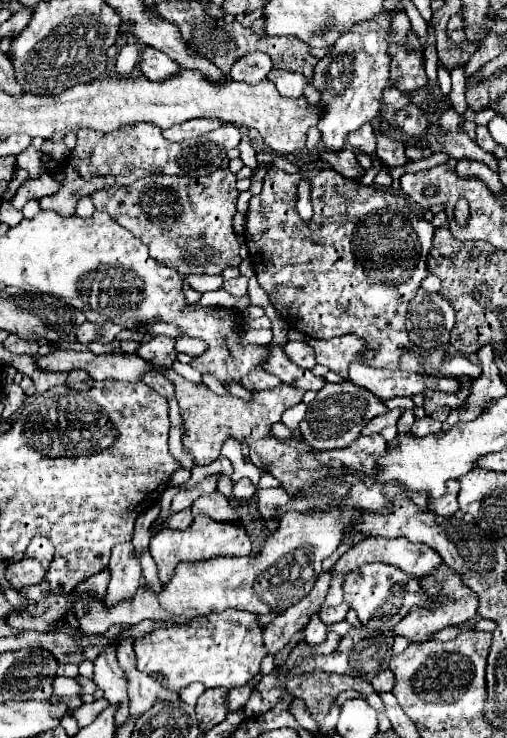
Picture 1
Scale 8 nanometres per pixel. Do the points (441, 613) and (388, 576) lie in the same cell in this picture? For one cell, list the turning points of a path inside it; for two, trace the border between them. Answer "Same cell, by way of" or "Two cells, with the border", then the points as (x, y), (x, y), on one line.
Two cells, with the border (392, 630), (397, 623), (400, 623), (405, 618), (405, 615), (413, 607), (428, 606), (436, 600)

